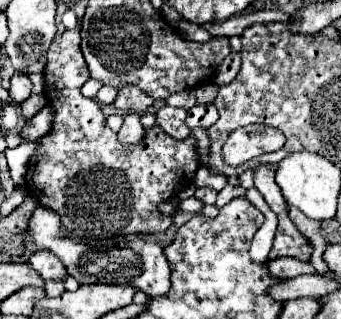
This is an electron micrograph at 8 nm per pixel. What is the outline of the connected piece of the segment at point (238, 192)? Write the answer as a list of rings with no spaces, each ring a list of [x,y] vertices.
[[[227,184],[227,186],[219,192],[215,204],[217,204],[219,208],[222,208],[232,199],[240,196],[245,196],[245,188],[243,188],[243,186],[231,186],[231,184]]]

